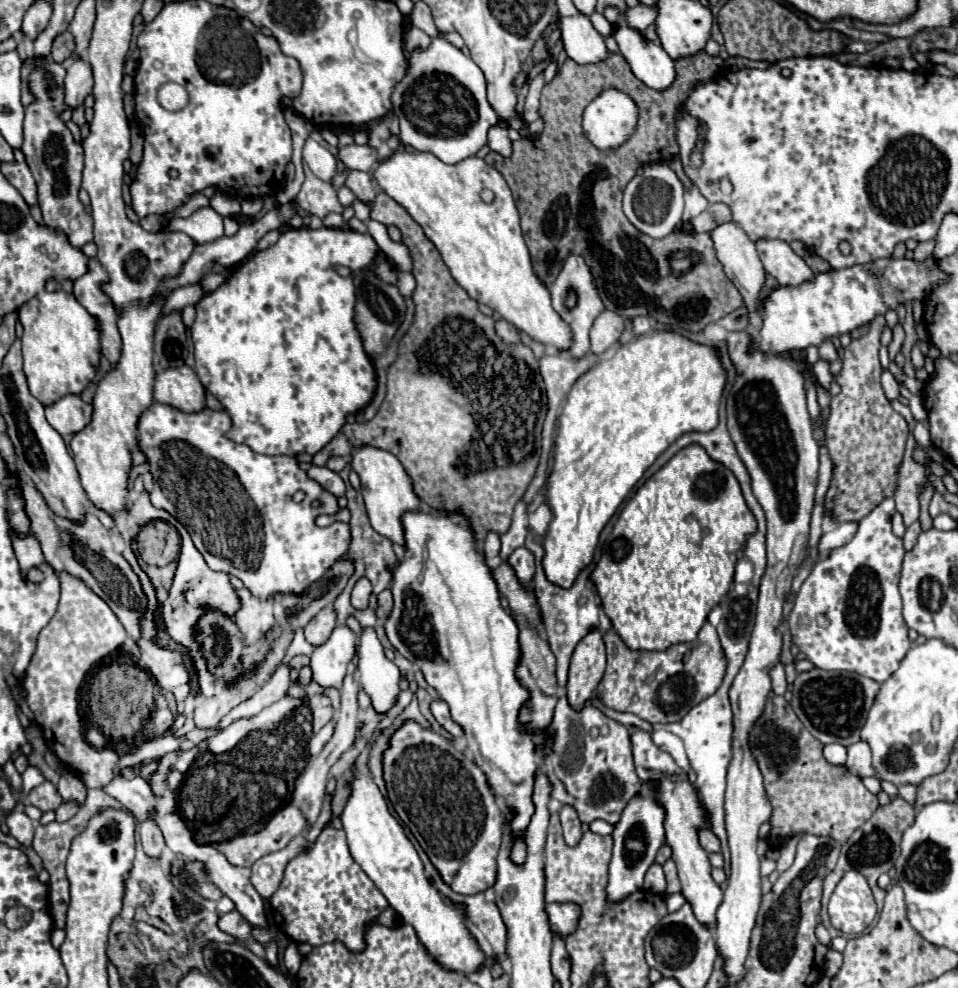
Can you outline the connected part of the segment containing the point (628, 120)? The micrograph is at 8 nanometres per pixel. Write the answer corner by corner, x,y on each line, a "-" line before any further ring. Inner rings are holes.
602,91
584,111
584,131
598,149
620,147
636,129
638,107
622,91

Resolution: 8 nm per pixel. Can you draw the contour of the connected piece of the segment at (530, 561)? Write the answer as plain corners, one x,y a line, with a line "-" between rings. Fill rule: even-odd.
520,547
520,549
516,549
516,551
508,557
508,563
514,567
518,579
520,579
526,587
530,587
532,575
534,575
534,555
532,555
532,551
528,551
526,547

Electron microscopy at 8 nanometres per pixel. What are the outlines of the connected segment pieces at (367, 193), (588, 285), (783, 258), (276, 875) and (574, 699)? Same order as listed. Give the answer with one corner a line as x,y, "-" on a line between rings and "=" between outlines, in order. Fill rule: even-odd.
350,171
350,175
346,177
346,183
344,183
348,189
354,191
354,195
360,199
360,201
366,201
366,203
372,203
374,197
376,197
376,189
374,189
374,183
372,183
372,175
370,173
364,173
364,171
=
568,255
568,259
564,259
564,267
562,267
560,275
556,277
556,281
552,283
550,291
552,291
554,309
572,327
572,333
574,333
574,343
566,353
578,359
590,351
588,331
590,331
594,319
604,311
604,303
596,291
596,285
592,283
592,273
588,271
588,265
584,263
582,255
=
760,239
756,241
756,249
764,269
782,285
782,287
798,287
800,283
812,279
812,269
806,265
802,257
798,257
788,243
=
306,833
294,837
288,847
276,851
276,853
268,853
264,857
260,857
252,867
252,885
254,889
264,897
264,899
270,899
272,893
278,889
280,881
282,881
282,873
284,873
284,867
286,863
298,855
298,851
304,847
304,841
306,839
=
594,629
578,643
570,661
566,697
572,709
580,711
580,707
584,707
592,699
604,675
604,667
606,667
604,641
598,629

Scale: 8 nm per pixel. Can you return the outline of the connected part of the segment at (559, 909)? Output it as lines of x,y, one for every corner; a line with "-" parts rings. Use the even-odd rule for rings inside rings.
548,903
546,911
548,911
548,917
550,917
552,931
566,937
568,933
572,933
576,929
580,909
574,903

